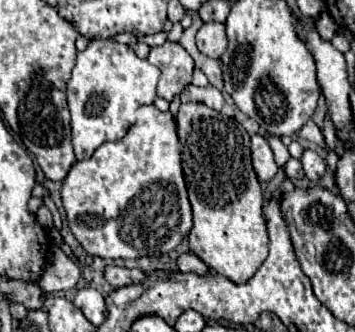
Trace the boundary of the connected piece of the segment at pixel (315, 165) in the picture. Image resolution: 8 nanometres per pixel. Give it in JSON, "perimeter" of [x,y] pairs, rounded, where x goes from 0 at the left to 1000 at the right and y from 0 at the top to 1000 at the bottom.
{"perimeter":[[[856,449],[845,485],[851,485],[851,503],[856,503],[862,533],[879,551],[896,551],[907,539],[907,527],[918,521],[918,485],[890,455],[879,455],[879,449]]]}

